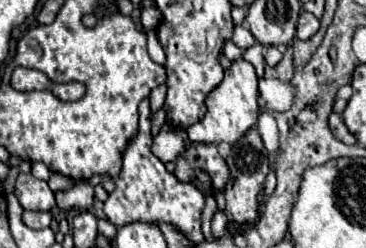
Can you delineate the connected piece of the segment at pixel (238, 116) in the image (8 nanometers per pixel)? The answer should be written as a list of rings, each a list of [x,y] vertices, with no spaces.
[[[238,59],[232,63],[232,67],[228,71],[224,71],[224,83],[220,83],[220,87],[216,87],[216,91],[212,91],[212,95],[208,95],[206,103],[208,103],[208,111],[204,115],[204,119],[192,127],[186,129],[187,140],[202,141],[202,143],[212,143],[218,145],[222,141],[234,145],[244,133],[248,133],[256,123],[258,123],[258,77],[254,67],[244,61]]]

